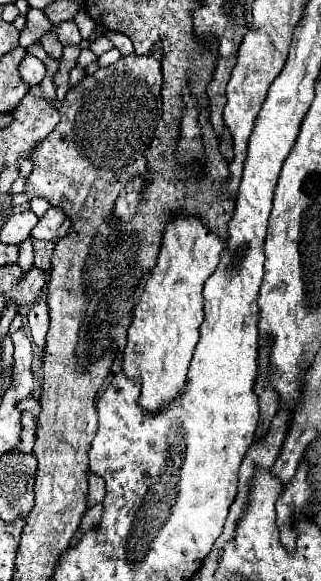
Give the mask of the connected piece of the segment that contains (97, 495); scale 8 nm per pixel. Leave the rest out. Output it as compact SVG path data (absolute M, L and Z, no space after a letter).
M89 474L89 504L101 504L105 498L105 482L97 474Z

